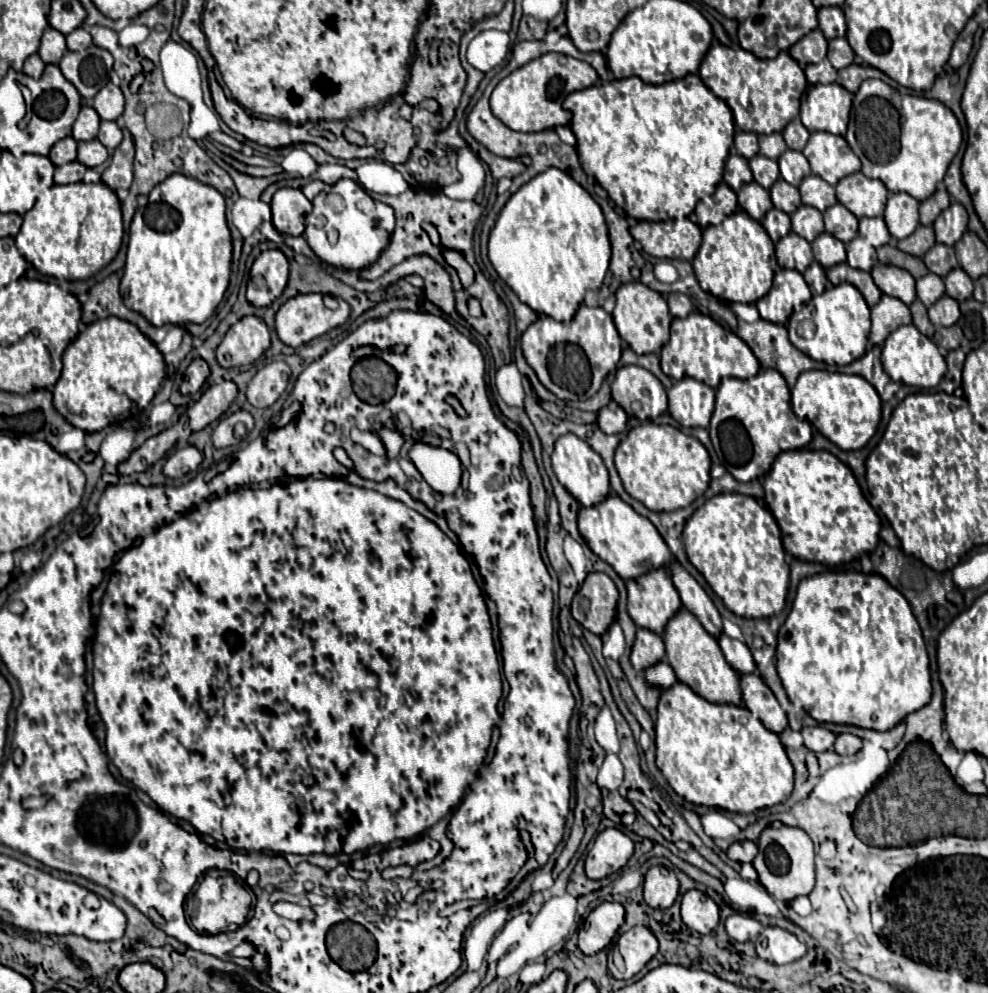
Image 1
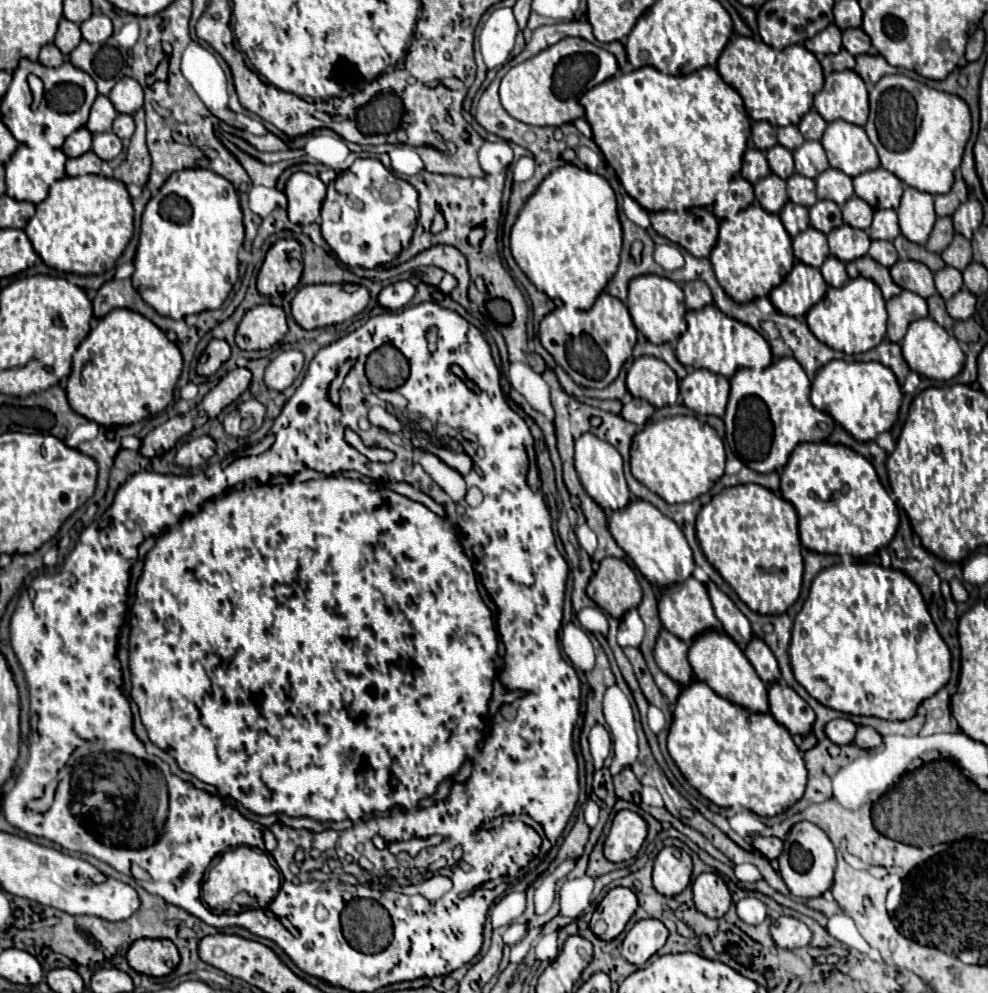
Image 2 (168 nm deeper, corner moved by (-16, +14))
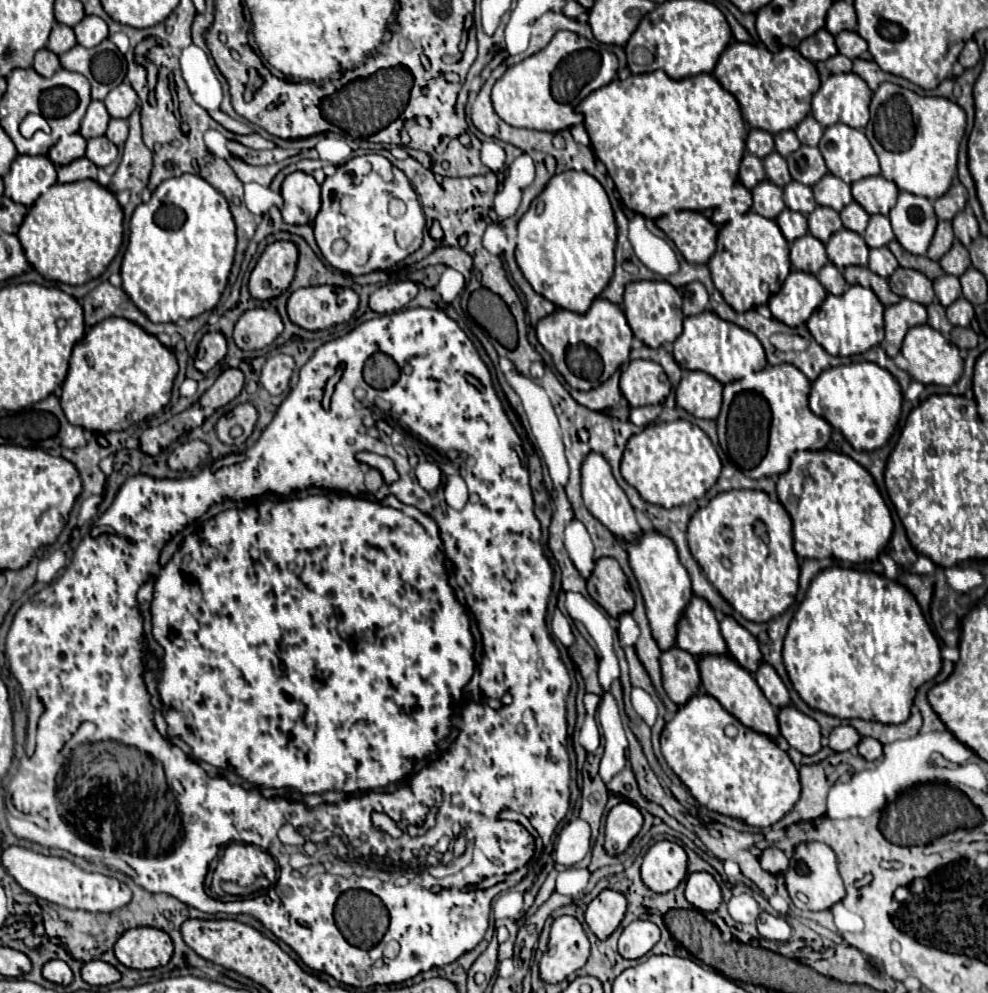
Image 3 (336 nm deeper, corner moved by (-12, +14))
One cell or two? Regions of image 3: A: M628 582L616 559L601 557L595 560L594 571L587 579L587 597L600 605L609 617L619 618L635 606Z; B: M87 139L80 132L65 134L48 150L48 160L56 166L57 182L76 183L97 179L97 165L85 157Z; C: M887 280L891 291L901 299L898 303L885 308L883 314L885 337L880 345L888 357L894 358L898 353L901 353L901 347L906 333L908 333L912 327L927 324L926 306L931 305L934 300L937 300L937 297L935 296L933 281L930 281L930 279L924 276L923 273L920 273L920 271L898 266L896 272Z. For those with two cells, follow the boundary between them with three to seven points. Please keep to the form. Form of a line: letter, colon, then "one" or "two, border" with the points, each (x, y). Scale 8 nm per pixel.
A: one
B: two, border (84, 157), (80, 156), (57, 167)
C: two, border (901, 298), (910, 298), (925, 306)

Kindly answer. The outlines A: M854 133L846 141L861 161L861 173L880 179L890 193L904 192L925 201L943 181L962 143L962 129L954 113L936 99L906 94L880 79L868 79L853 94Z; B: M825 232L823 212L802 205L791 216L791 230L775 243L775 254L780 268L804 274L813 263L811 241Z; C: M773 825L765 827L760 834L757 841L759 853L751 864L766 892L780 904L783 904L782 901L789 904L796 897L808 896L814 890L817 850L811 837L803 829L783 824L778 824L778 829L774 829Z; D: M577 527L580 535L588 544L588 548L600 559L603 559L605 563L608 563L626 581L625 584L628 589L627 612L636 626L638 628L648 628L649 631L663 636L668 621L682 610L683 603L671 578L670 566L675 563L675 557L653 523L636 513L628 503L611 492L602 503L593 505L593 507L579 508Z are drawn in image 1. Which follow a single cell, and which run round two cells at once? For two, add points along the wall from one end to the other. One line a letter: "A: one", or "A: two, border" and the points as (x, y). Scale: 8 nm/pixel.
A: one
B: two, border (790, 230), (793, 230), (810, 242)
C: one
D: two, border (670, 577), (660, 568), (656, 568), (626, 581)

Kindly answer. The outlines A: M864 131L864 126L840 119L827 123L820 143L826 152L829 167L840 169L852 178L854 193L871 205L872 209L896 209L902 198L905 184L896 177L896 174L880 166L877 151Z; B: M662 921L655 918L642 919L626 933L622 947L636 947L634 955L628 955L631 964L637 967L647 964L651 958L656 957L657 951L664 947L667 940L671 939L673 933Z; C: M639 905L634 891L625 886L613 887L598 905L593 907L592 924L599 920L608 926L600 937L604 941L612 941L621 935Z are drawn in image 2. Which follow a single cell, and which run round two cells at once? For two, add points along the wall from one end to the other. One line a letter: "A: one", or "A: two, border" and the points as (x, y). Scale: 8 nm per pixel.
A: two, border (879, 166), (864, 170), (852, 178)
B: one
C: one

